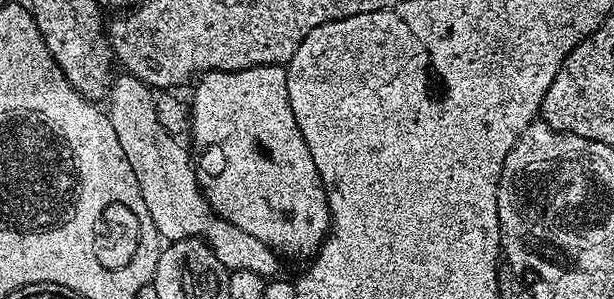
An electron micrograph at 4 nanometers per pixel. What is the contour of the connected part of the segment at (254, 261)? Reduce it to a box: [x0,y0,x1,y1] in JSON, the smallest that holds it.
[109,72,277,270]

